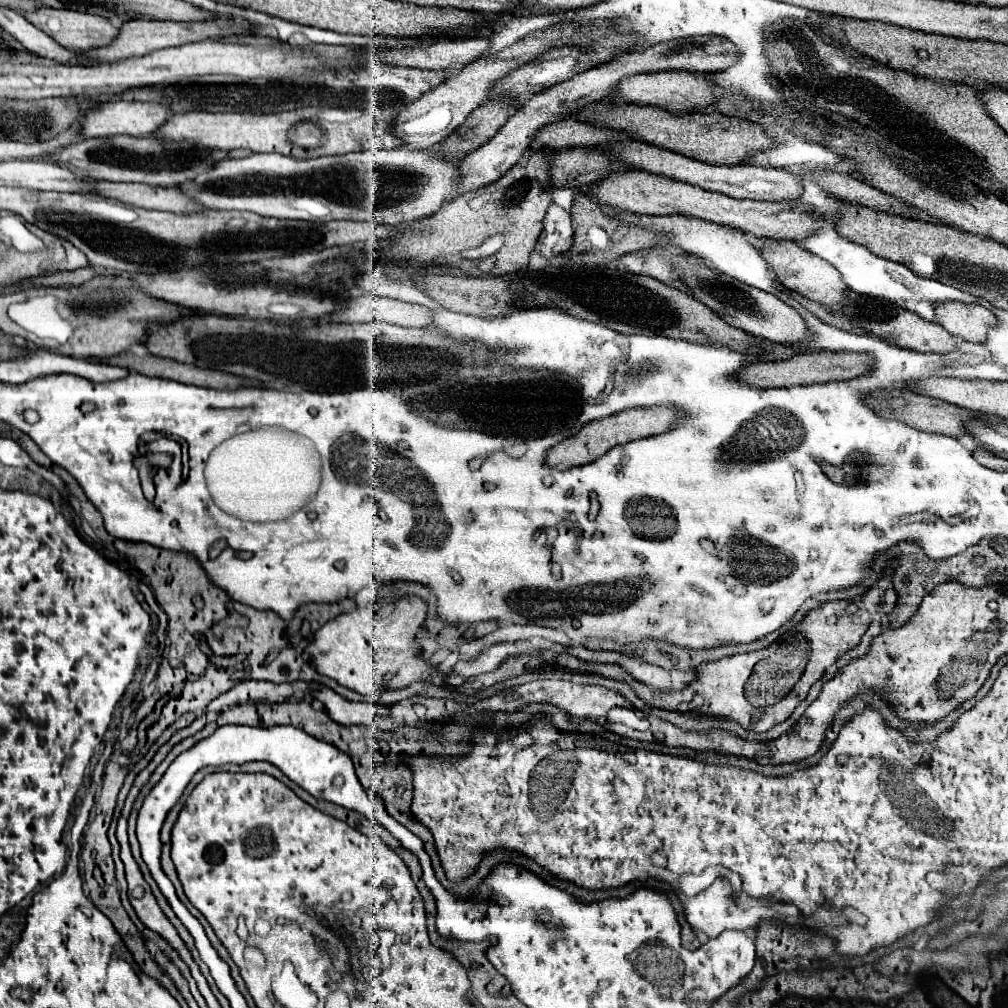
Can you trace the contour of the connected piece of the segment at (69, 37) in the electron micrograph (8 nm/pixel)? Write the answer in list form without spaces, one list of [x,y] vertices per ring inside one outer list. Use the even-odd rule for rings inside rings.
[[[38,6],[34,12],[22,12],[22,16],[32,22],[36,28],[46,32],[54,42],[58,42],[64,48],[70,50],[90,50],[90,48],[100,48],[110,44],[110,40],[118,34],[118,28],[114,28],[106,18],[94,16],[94,14],[84,14],[84,12],[74,12],[66,8],[48,8],[48,6]]]

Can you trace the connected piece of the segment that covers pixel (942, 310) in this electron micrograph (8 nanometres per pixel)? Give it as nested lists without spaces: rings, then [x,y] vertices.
[[[940,302],[934,304],[936,322],[942,324],[952,336],[964,338],[968,342],[986,340],[990,324],[994,324],[994,314],[980,304],[962,302]]]

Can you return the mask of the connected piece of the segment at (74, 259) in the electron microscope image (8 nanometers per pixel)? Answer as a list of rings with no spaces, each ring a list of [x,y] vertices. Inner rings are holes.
[[[64,242],[66,250],[68,250],[68,262],[64,264],[64,270],[76,270],[76,268],[86,268],[88,266],[88,258],[84,252],[78,252],[78,248],[70,242]]]

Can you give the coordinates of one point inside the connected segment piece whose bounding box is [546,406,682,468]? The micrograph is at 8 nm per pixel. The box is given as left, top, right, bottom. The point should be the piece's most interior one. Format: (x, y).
(596, 438)

